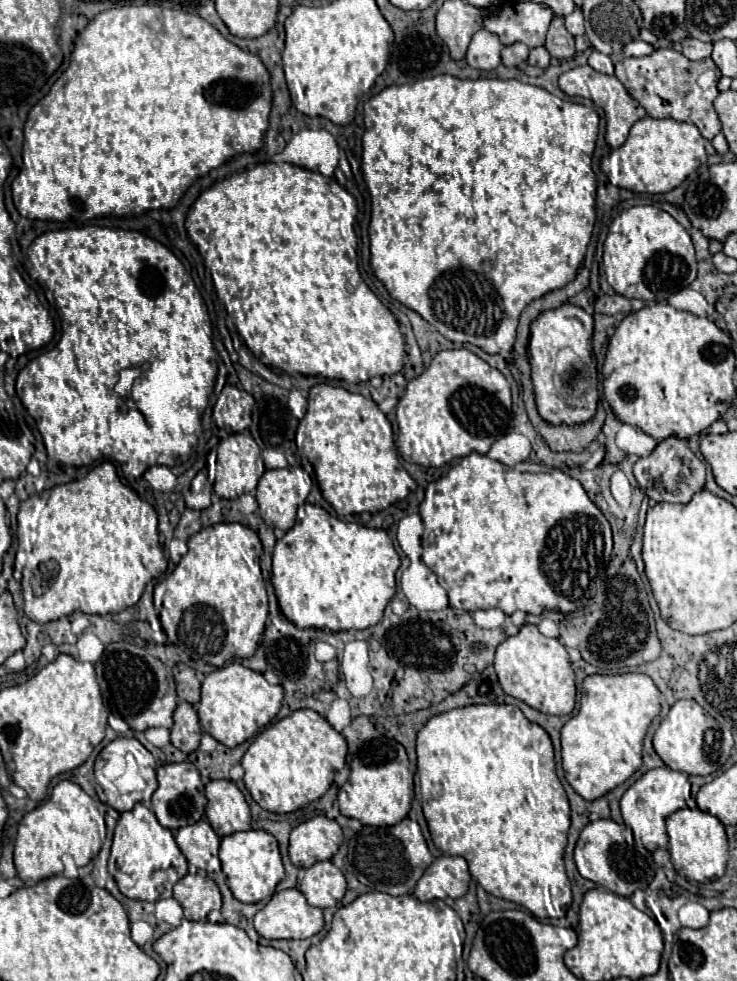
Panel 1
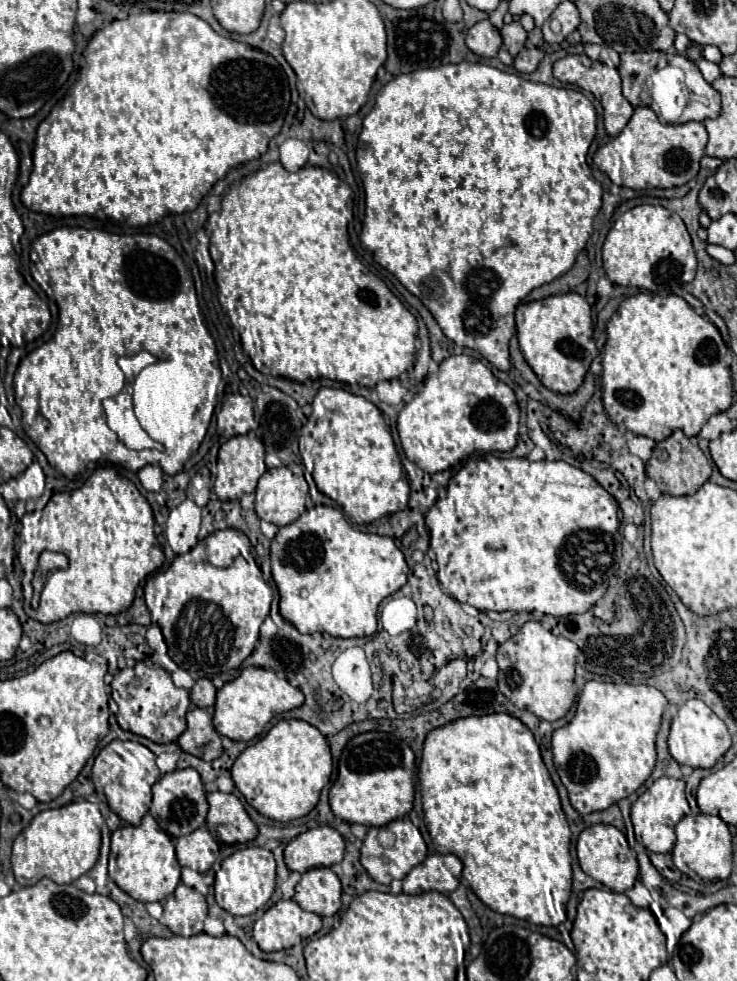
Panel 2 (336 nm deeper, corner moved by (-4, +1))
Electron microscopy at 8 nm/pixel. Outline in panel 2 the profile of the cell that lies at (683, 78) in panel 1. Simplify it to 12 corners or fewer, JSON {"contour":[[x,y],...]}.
{"contour":[[623,53],[623,97],[663,123],[717,119],[719,93],[693,61]]}

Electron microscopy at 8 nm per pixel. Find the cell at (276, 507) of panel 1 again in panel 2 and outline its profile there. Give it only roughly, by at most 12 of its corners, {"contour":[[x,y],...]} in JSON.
{"contour":[[289,467],[267,469],[255,511],[277,527],[306,511],[307,481]]}

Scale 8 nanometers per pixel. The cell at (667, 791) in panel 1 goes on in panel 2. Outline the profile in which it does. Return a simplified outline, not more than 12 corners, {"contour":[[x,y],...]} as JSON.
{"contour":[[661,777],[631,807],[636,840],[669,853],[689,815],[685,783]]}

